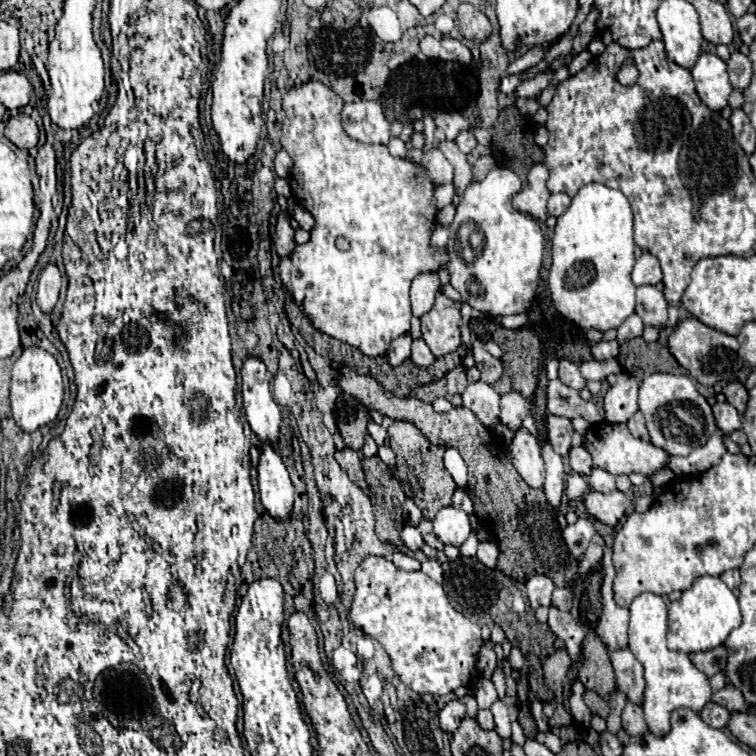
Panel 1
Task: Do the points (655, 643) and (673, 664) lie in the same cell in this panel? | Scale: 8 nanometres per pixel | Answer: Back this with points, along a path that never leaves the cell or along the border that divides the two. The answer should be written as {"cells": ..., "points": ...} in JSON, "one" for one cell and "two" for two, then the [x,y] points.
{"cells":"one","points":[[662,655]]}

